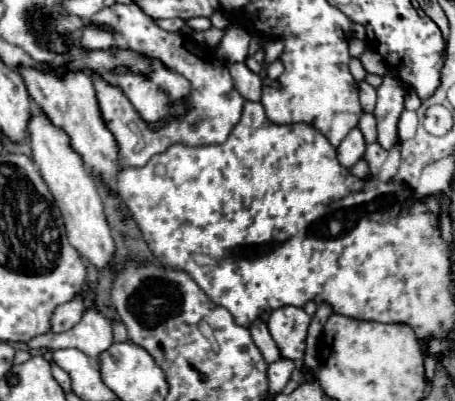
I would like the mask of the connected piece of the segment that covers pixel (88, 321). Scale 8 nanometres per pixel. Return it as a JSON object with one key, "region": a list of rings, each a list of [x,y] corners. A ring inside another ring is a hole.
{"region":[[[95,303],[85,309],[81,321],[65,333],[45,333],[37,339],[31,339],[29,349],[79,349],[91,359],[97,359],[113,343],[111,321],[95,307]]]}

